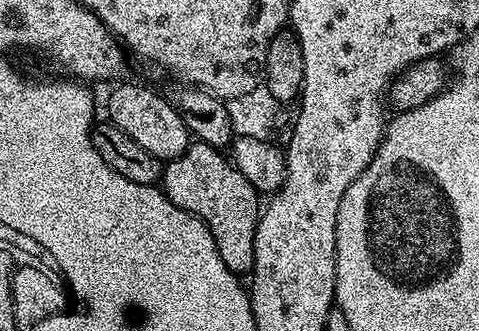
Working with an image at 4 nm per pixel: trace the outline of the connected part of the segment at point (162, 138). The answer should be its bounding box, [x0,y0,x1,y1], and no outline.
[107,82,190,161]

